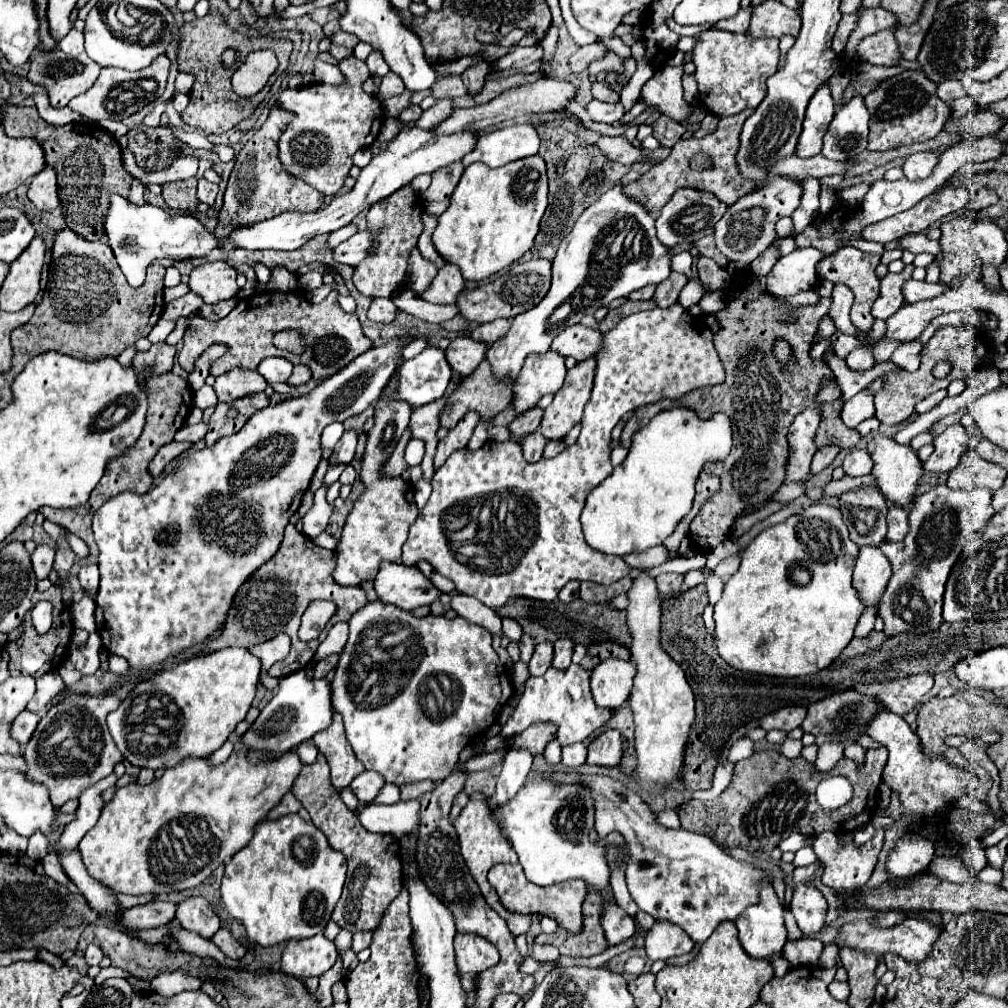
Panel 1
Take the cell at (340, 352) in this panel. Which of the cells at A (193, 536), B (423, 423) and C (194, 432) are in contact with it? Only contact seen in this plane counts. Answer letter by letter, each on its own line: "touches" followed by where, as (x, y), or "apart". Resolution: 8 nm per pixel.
A: touches (349, 362)
B: apart
C: apart

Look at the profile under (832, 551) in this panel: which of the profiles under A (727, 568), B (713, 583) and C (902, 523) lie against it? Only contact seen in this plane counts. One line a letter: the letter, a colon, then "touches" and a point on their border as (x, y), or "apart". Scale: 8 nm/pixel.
A: touches (737, 569)
B: touches (721, 594)
C: apart

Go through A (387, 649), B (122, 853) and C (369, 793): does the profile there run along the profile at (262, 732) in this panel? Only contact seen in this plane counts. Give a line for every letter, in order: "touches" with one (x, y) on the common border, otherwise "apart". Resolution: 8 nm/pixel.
A: touches (330, 696)
B: touches (287, 751)
C: apart

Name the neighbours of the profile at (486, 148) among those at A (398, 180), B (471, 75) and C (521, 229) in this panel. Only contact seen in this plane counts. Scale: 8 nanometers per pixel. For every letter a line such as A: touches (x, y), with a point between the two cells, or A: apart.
A: touches (473, 148)
B: apart
C: touches (500, 166)

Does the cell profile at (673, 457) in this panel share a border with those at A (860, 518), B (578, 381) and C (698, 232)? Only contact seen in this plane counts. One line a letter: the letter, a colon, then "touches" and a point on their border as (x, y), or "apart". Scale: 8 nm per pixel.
A: apart
B: apart
C: apart

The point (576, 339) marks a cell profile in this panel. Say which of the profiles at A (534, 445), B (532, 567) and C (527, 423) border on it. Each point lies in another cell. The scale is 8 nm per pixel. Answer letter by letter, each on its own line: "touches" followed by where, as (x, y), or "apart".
A: apart
B: touches (599, 345)
C: apart

